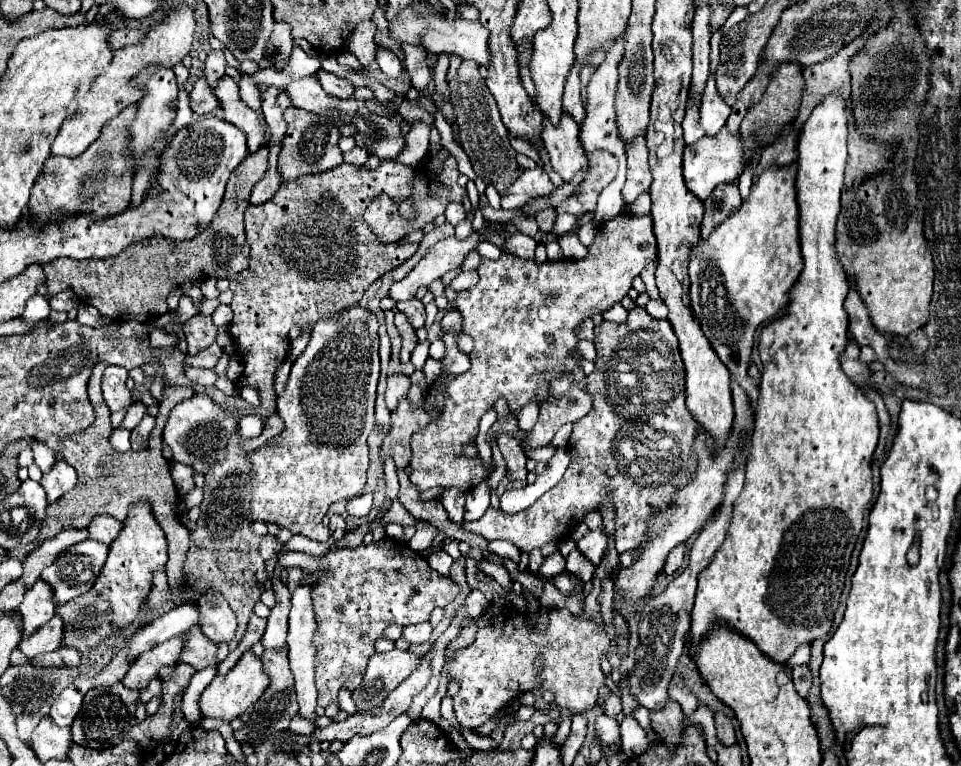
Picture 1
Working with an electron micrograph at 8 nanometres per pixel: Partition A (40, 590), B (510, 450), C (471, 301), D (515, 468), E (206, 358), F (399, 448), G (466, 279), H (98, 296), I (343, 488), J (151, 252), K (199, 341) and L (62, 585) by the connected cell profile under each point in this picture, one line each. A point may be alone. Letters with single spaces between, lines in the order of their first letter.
A
B D
C
E
F
G
H J
I
K
L

